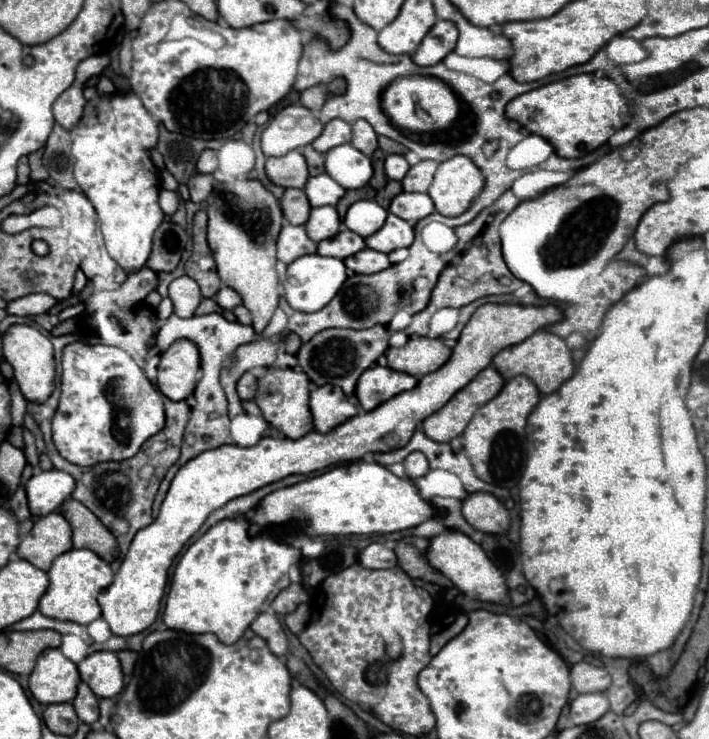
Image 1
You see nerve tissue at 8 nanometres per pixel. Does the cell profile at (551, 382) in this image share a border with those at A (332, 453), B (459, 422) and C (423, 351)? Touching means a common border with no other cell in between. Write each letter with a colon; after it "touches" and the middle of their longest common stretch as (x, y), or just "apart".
A: touches (516, 343)
B: touches (498, 371)
C: apart

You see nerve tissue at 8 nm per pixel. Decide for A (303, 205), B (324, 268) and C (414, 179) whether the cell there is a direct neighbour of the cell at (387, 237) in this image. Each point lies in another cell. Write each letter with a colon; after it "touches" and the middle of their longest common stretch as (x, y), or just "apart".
A: apart
B: apart
C: apart

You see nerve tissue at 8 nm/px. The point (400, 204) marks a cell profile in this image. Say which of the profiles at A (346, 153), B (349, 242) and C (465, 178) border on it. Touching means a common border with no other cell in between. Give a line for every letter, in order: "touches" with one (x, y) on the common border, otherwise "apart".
A: apart
B: apart
C: touches (432, 201)

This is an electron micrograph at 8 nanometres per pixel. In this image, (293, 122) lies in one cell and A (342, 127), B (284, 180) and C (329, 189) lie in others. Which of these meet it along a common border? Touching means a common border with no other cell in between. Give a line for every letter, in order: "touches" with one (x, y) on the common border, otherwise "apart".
A: touches (317, 137)
B: touches (285, 153)
C: apart

